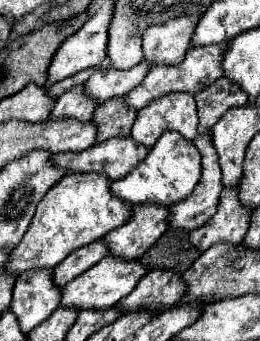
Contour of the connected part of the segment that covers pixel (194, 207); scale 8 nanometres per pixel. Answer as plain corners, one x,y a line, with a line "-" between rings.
210,132
198,134
192,142
202,156
202,178
186,200
170,206
170,228
186,228
186,232
202,226
202,222
214,216
220,192
224,188
218,154

